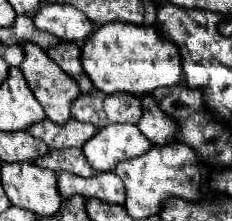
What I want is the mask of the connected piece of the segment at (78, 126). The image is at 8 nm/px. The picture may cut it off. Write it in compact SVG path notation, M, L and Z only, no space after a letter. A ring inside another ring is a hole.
M44 119L44 123L28 127L28 133L42 139L50 149L82 147L96 131L98 129L92 127L92 123L80 123L76 119L70 119L66 125L58 125L50 119Z

